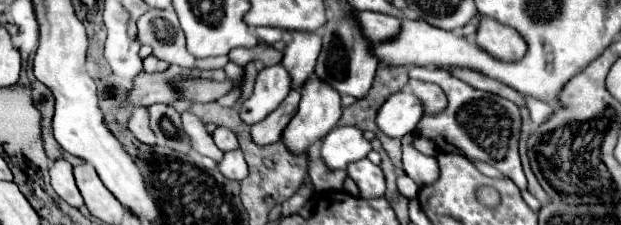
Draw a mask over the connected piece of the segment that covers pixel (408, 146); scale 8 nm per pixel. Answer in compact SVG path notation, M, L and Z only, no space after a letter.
M416 134L404 136L402 142L402 163L404 172L418 182L419 186L434 183L440 174L438 160L435 156L424 155L412 148L412 140Z

